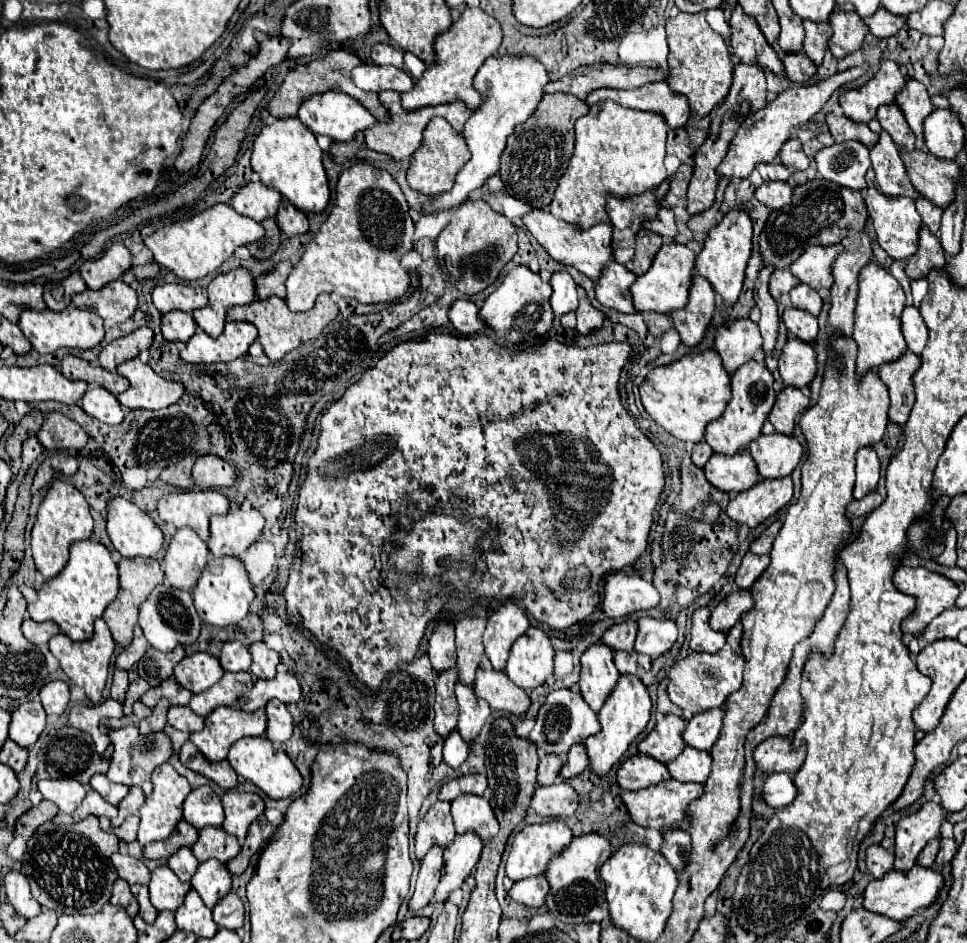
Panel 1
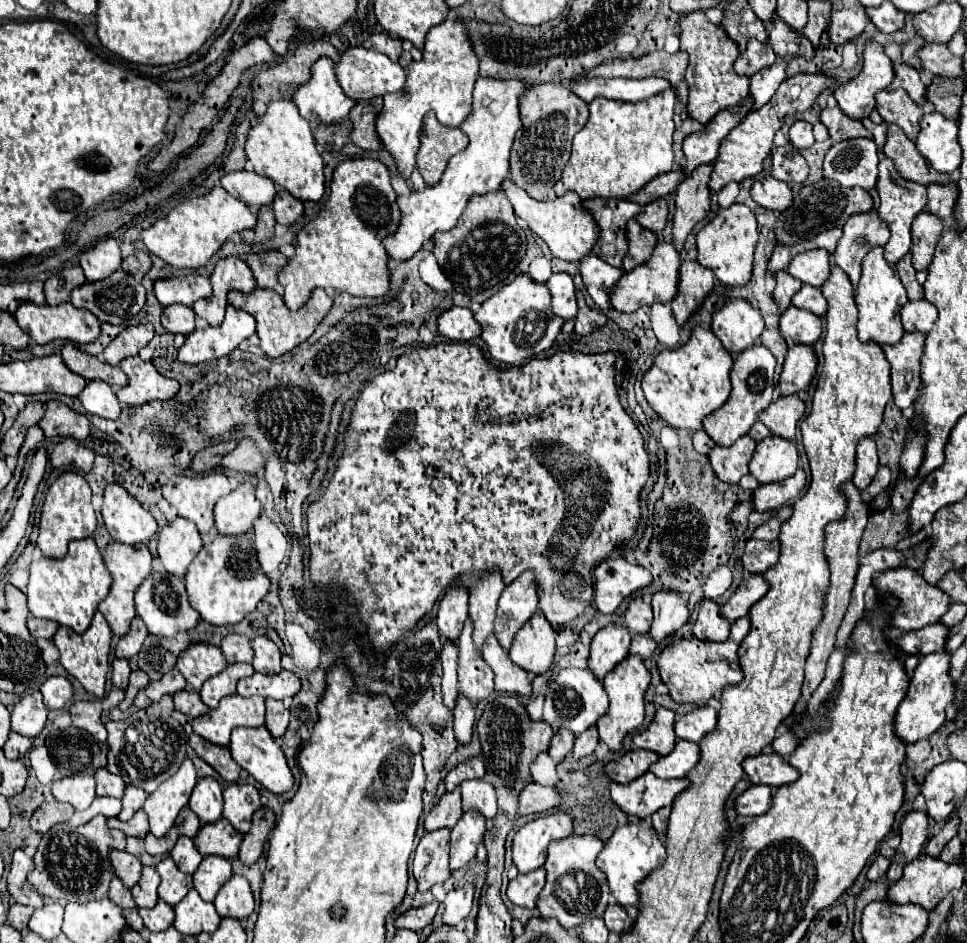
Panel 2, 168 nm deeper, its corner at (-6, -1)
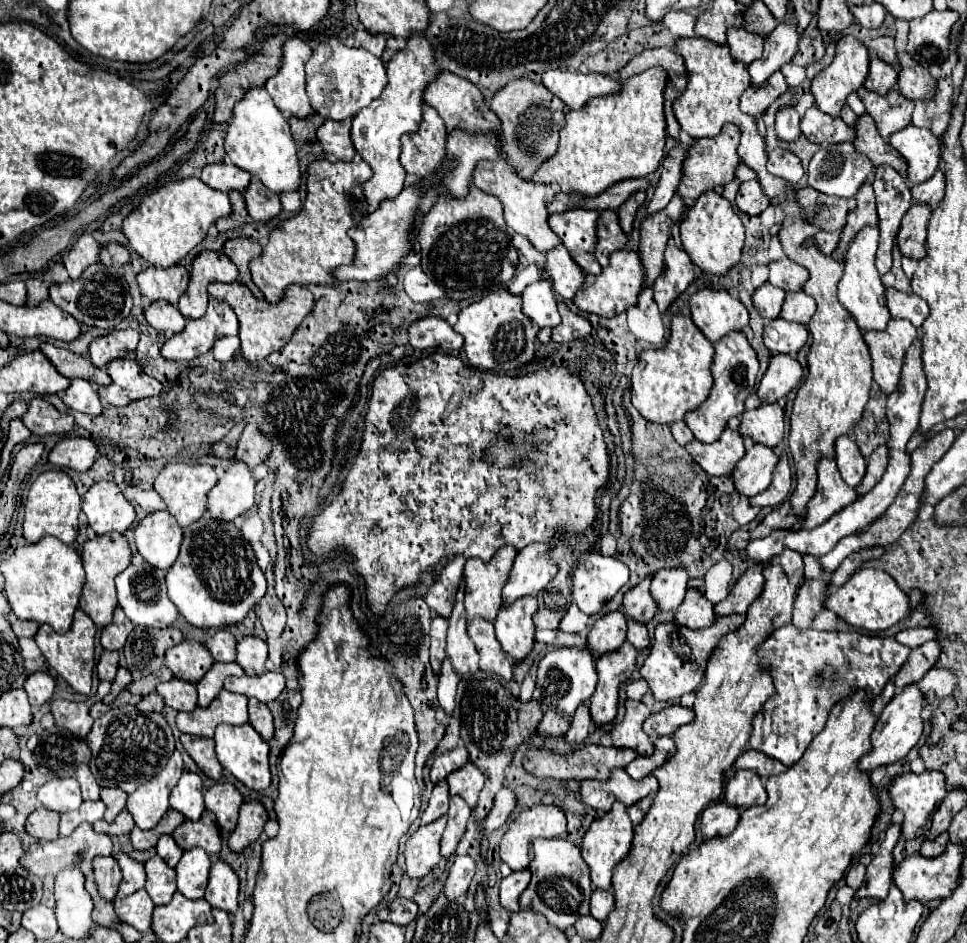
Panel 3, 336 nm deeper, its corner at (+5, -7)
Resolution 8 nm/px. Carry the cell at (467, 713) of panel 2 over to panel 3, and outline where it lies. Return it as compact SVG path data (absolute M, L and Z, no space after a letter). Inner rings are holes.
M449 657L441 663L441 673L439 673L439 703L445 709L445 713L453 711L455 705L455 691L457 691L459 677L453 673L453 665L449 665Z

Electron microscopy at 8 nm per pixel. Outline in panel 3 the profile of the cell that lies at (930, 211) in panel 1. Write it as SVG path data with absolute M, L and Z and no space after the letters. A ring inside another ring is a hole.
M937 167L937 173L929 181L911 187L911 195L915 203L927 203L931 205L931 209L935 209L941 203L941 197L945 195L945 175L939 169L941 167Z

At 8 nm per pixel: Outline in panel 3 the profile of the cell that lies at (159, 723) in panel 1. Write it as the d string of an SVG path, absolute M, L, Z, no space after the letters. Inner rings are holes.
M149 693L149 697L143 697L137 707L141 711L163 711L163 697L159 693Z

